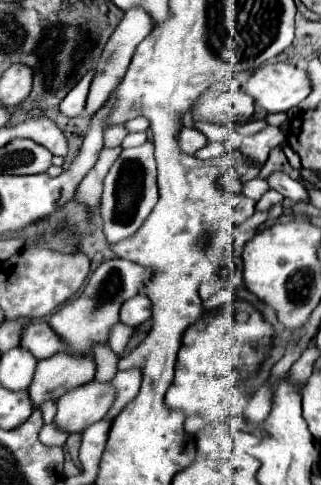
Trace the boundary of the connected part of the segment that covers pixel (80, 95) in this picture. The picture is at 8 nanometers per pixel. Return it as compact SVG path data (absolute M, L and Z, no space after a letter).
M89 72L87 76L83 76L83 78L75 84L75 88L65 96L65 100L61 102L61 112L63 112L65 116L79 116L79 114L83 114L85 100L87 100L87 94L89 94L91 78L93 78L93 72Z

